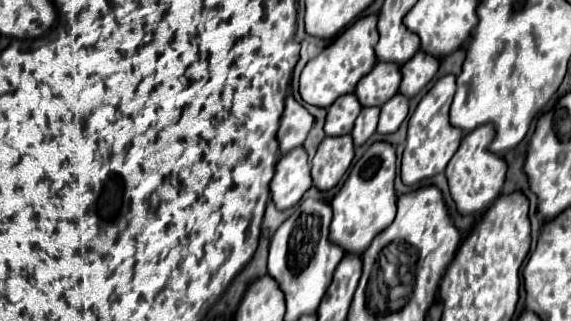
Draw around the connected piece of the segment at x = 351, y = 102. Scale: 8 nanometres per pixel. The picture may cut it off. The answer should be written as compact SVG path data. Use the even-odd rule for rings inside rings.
M354 94L340 96L330 108L326 116L326 136L344 136L354 128L354 120L358 118L362 106Z

